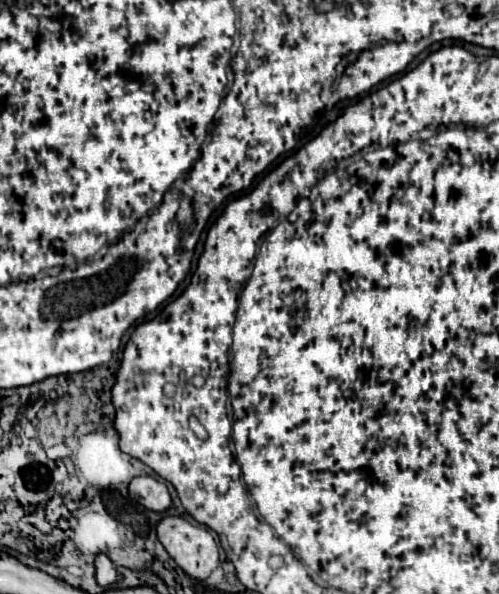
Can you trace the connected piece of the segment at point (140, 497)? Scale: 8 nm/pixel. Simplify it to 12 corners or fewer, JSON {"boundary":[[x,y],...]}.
{"boundary":[[142,475],[130,497],[158,513],[172,505],[166,483]]}

